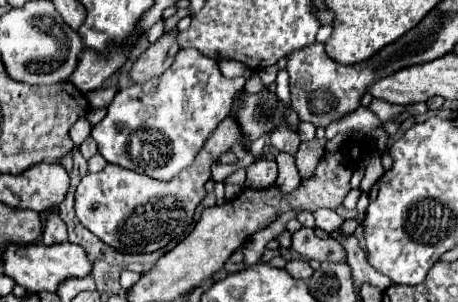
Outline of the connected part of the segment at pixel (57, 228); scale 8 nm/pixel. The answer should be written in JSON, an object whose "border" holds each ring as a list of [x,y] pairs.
{"border":[[[50,214],[46,220],[46,228],[42,234],[42,242],[44,244],[58,244],[58,242],[66,242],[68,240],[68,232],[66,232],[66,224],[62,222],[62,218],[58,214]]]}

